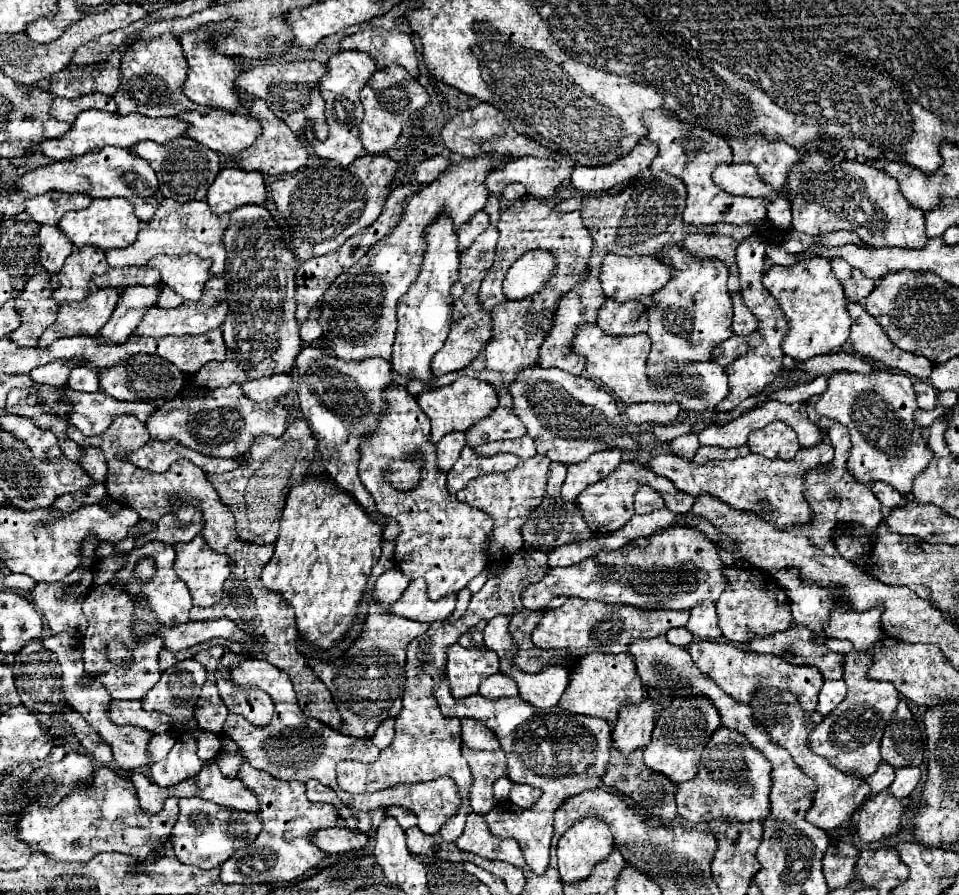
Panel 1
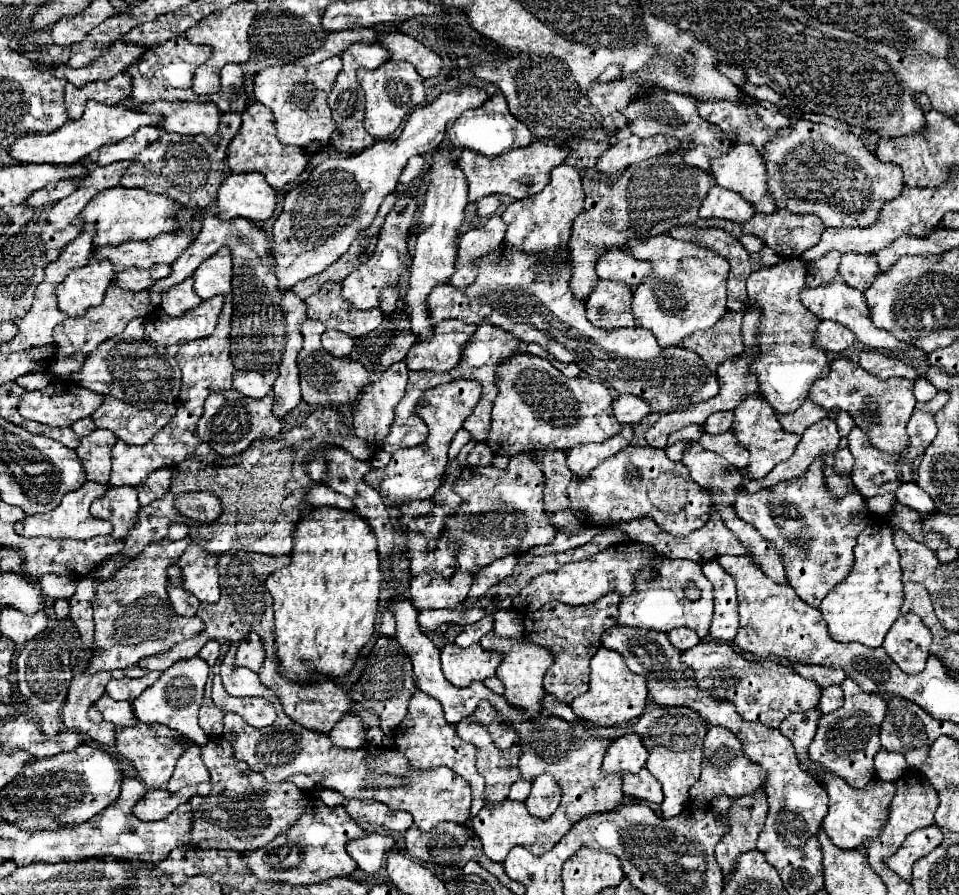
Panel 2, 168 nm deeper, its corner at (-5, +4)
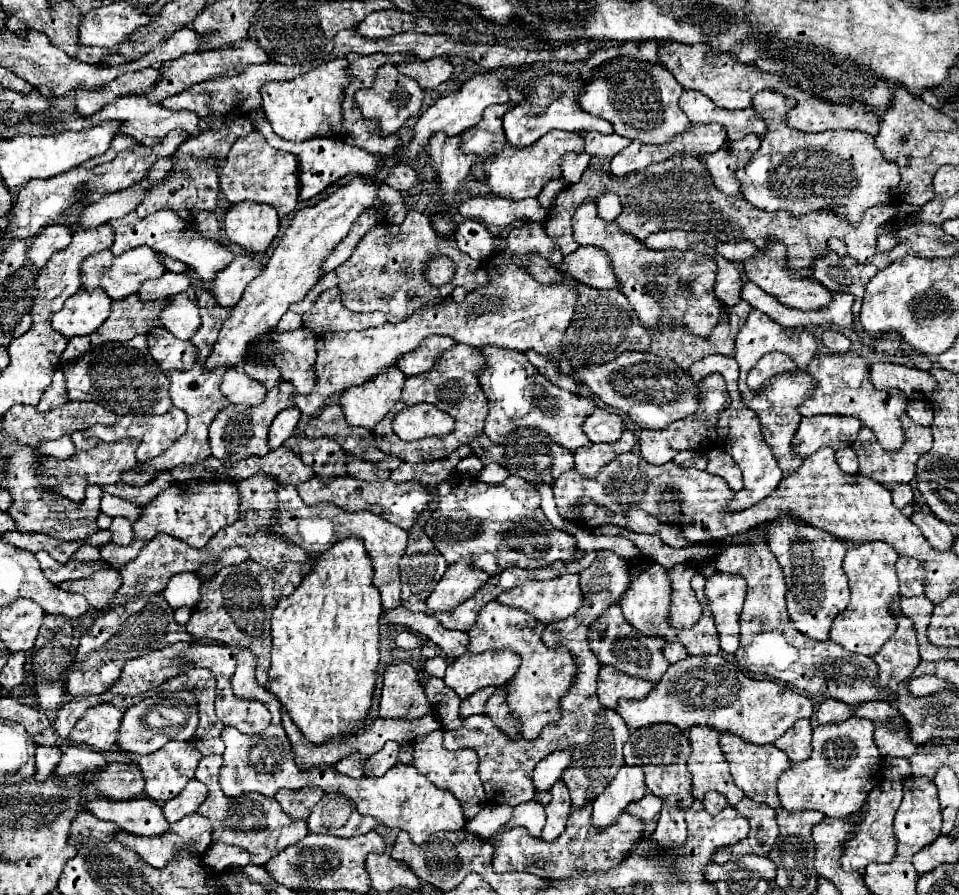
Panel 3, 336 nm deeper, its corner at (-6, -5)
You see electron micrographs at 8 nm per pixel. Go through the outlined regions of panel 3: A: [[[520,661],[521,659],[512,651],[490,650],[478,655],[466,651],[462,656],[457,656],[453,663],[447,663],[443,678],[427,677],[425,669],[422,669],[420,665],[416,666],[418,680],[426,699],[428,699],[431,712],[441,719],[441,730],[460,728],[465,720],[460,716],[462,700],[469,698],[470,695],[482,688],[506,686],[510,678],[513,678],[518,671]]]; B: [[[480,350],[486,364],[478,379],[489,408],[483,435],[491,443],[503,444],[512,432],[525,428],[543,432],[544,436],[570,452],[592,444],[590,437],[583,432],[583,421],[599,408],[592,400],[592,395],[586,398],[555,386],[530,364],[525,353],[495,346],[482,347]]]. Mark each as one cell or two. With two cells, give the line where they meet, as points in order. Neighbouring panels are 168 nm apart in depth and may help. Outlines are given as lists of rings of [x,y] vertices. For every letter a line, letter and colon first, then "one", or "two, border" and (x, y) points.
A: two, border (443, 678), (443, 682), (463, 698)
B: one

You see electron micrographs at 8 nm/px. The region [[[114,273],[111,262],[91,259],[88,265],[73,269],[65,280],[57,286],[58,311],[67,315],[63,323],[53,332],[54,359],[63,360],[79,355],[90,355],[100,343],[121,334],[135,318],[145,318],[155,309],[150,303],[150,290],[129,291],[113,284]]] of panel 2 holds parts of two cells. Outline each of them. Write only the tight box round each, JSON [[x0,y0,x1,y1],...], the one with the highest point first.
[[57,259,114,318],[53,284,155,360]]

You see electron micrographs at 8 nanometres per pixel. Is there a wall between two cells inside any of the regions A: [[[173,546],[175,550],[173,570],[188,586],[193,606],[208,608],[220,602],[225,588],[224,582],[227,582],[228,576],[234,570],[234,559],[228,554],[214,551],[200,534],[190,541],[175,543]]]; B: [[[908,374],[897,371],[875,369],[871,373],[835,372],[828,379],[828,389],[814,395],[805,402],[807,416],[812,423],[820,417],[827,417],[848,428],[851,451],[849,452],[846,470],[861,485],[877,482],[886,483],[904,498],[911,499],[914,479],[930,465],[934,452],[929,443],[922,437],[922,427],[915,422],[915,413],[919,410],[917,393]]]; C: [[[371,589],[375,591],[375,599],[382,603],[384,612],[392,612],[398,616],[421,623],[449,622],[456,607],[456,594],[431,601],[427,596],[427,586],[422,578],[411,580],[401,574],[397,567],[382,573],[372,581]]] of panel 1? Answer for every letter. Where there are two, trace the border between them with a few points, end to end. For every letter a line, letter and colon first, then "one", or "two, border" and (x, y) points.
A: one
B: one
C: two, border (410, 579), (405, 589), (390, 605), (391, 611)

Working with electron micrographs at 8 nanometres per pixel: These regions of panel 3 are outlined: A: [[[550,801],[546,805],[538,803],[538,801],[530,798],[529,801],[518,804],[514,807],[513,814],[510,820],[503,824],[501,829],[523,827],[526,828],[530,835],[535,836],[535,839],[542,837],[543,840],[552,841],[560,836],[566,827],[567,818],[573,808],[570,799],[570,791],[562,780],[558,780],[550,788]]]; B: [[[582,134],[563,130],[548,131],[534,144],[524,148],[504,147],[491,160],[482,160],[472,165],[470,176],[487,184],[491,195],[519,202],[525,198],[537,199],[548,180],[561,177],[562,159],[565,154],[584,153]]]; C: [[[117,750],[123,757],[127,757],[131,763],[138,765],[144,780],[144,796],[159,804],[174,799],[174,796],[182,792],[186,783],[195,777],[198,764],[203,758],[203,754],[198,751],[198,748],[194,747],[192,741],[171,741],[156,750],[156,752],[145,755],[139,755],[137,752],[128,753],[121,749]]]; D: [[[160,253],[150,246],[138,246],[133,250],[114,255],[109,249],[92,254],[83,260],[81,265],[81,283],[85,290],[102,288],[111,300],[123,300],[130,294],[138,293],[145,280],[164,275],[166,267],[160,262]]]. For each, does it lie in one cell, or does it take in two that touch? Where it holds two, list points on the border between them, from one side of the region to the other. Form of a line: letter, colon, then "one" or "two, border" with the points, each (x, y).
A: two, border (543, 805), (545, 820), (540, 830), (541, 836)
B: one
C: one
D: one

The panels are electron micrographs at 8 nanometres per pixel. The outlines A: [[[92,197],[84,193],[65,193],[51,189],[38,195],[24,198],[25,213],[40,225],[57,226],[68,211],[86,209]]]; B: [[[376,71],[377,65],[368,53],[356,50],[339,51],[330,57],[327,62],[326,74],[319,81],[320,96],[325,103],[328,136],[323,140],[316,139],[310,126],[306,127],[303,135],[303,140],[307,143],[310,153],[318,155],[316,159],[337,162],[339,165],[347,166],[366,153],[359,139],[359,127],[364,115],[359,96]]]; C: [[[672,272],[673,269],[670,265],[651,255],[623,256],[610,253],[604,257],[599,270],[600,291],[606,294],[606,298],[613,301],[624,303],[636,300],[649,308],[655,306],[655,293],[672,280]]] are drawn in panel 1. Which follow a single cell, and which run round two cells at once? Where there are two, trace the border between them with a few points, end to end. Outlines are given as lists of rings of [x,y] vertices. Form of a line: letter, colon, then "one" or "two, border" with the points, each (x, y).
A: one
B: one
C: one

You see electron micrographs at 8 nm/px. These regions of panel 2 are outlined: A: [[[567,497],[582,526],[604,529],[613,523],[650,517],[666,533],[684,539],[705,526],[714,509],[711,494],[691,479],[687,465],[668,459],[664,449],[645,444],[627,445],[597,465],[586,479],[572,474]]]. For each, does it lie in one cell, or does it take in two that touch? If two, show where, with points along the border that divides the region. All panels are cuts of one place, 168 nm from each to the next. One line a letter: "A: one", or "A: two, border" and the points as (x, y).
A: one

